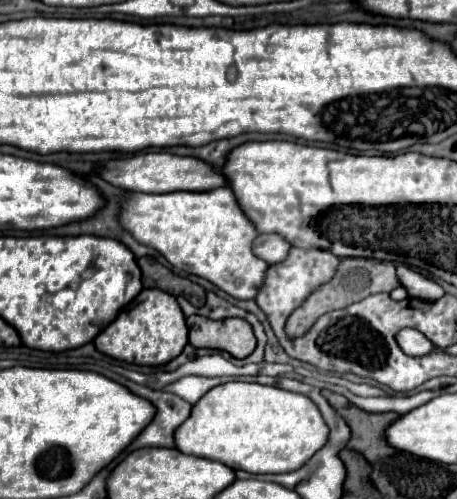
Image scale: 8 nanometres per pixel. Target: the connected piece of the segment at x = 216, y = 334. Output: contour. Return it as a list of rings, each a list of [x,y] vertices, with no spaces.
[[[189,316],[189,344],[223,344],[223,346],[195,346],[225,350],[235,358],[247,358],[255,350],[255,336],[251,324],[243,318],[211,320],[203,316]]]

